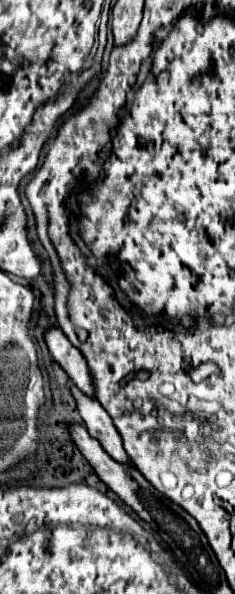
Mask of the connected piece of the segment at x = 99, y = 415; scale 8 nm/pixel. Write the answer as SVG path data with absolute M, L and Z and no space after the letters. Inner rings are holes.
M71 385L71 393L77 399L77 409L85 421L89 435L93 435L113 459L117 459L119 463L125 463L125 465L133 465L133 461L129 461L129 455L123 449L119 431L115 429L109 413L101 407L101 403L97 399L83 395L75 385Z

